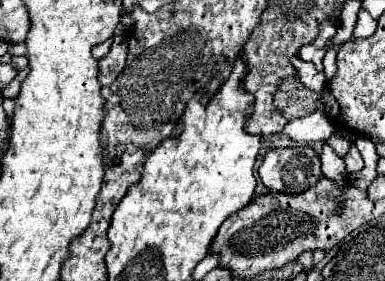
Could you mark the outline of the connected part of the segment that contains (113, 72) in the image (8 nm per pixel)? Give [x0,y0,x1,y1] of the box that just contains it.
[99,36,127,86]

